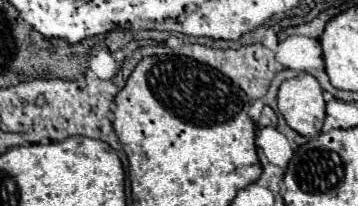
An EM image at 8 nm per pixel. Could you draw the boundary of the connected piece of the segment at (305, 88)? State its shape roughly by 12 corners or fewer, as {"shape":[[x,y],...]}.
{"shape":[[298,74],[278,90],[294,132],[318,136],[326,116],[318,80]]}

